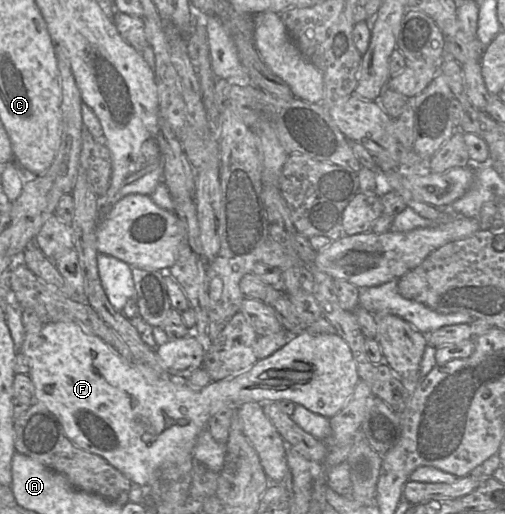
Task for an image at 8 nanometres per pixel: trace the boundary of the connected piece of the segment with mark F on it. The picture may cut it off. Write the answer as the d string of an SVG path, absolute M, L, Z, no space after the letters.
M54 322L43 324L39 331L34 333L26 333L22 344L21 353L23 353L30 367L29 377L34 385L34 399L45 405L45 407L55 415L60 422L64 434L77 447L96 454L105 459L109 464L118 469L132 483L142 487L148 487L155 472L165 463L182 463L193 457L194 448L199 434L208 428L210 418L220 409L227 406L239 407L245 402L270 403L280 400L288 400L295 404L303 405L313 413L320 414L327 418L336 415L346 405L347 401L354 392L357 383L360 381L356 362L352 355L349 345L338 334L315 334L309 331L303 331L297 336L291 336L289 342L282 348L274 352L267 358L258 360L247 370L233 374L228 378L211 382L199 391L191 389L186 380L176 380L168 374L158 374L152 368L141 363L126 362L121 359L108 344L96 335L86 333L82 328L74 322Z

